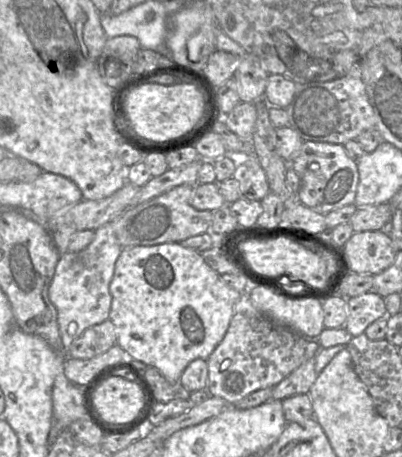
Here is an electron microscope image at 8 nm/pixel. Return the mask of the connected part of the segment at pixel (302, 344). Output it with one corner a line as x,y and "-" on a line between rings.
243,292
234,306
229,328
207,359
211,396
235,404
251,393
273,388
321,349
317,339
306,338
291,329
274,324
252,303
249,292

